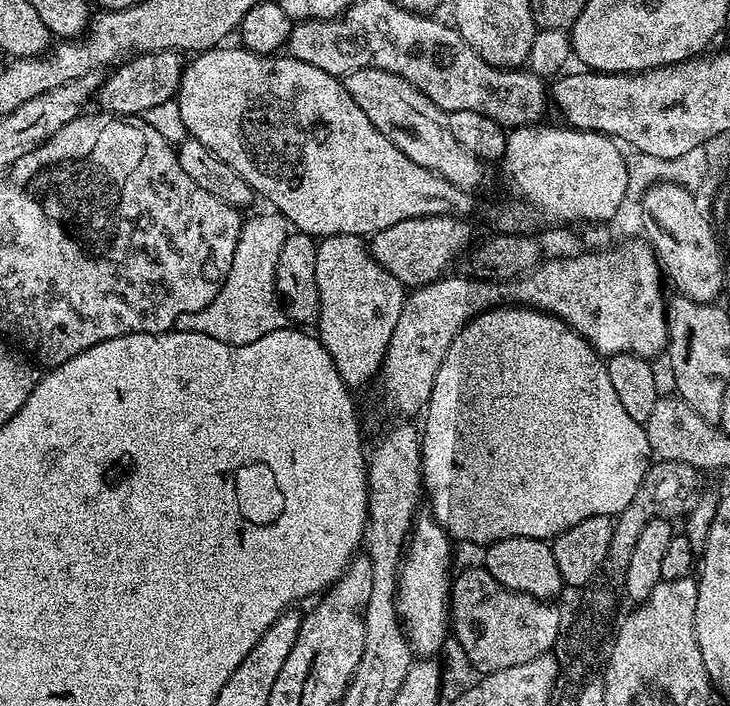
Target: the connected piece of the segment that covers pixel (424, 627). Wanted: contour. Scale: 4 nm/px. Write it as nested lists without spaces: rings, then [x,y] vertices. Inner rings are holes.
[[[431,514],[417,515],[404,561],[400,563],[400,577],[396,583],[396,609],[408,636],[408,644],[420,658],[432,658],[450,636],[450,593],[454,579],[452,544],[447,532]]]

